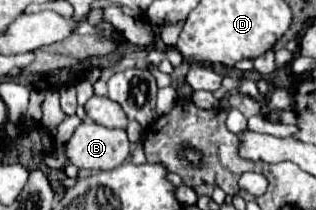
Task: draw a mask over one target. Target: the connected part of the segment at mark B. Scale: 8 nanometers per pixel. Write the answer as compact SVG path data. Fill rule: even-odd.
M81 123L67 143L67 157L79 169L115 169L131 155L125 129Z

